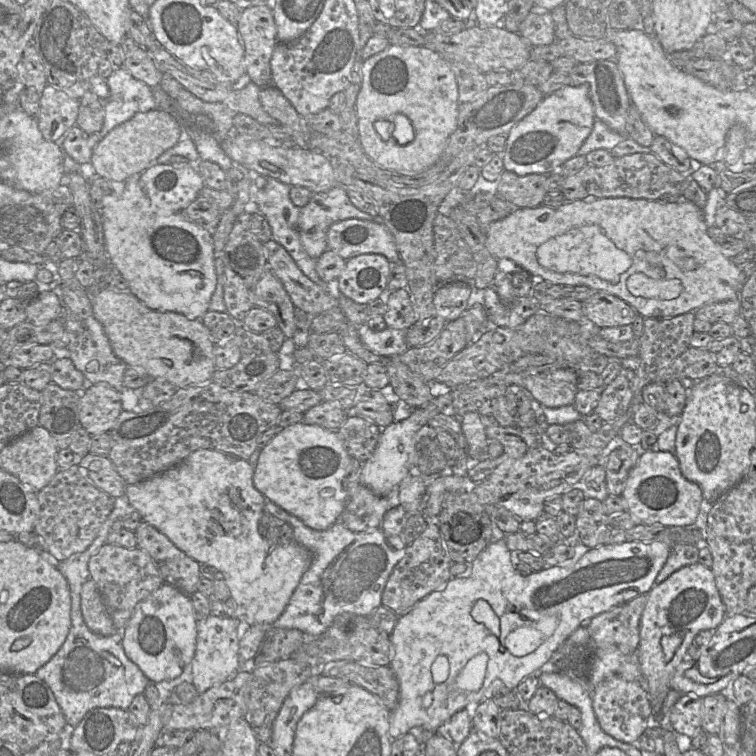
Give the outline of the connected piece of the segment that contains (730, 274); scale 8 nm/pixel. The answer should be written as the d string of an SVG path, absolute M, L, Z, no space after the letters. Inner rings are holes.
M628 197L574 200L559 207L518 208L483 228L486 247L496 259L510 259L536 279L557 285L587 286L617 296L643 318L674 318L708 304L739 298L748 278L708 235L703 210L687 199L673 203ZM636 273L658 280L679 279L683 291L673 300L634 296L627 288L627 280Z

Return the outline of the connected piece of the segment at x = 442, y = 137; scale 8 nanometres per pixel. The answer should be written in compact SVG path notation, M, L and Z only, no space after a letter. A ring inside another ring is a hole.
M389 45L386 49L382 52L367 58L362 65L362 81L359 93L356 98L356 115L358 121L358 129L359 135L358 139L359 142L366 153L366 155L377 165L384 167L389 170L397 170L400 172L423 172L433 165L435 165L438 160L441 158L444 148L447 144L447 141L450 135L456 130L457 128L457 119L458 119L458 109L459 109L459 99L458 99L458 85L456 81L456 77L454 72L452 71L448 62L437 52L432 51L424 46L398 46L398 45ZM396 114L404 115L411 124L413 139L407 140L406 143L398 146L396 144L391 143L388 139L383 140L380 135L377 133L374 123L376 121L392 121L393 116Z

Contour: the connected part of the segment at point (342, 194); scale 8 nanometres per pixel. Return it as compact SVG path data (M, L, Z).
M340 184L328 191L313 193L308 204L300 208L298 232L306 253L319 258L327 249L329 227L346 219L373 221L375 218L355 207L348 198L346 188Z

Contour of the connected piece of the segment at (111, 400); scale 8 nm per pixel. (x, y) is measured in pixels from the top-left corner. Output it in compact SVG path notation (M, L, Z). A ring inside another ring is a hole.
M106 382L92 384L79 393L79 417L90 434L110 431L122 409L120 392Z

